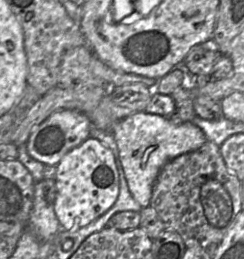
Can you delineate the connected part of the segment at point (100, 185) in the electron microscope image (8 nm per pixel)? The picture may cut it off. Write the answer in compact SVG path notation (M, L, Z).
M89 137L67 152L56 166L56 198L53 203L61 229L83 228L109 210L119 194L119 175L113 152L99 140Z

